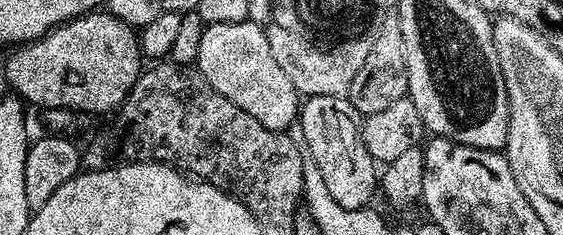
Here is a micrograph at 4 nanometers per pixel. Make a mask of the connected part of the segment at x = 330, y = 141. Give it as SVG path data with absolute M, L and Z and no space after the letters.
M342 95L334 97L307 96L303 100L298 116L299 127L301 133L304 134L303 142L306 144L307 154L310 156L311 162L312 159L316 162L315 174L322 177L326 190L330 192L330 197L334 197L334 201L338 201L338 205L342 205L342 209L358 209L369 206L373 202L372 194L377 194L378 191L378 164L370 157L370 153L362 141L362 117L354 109L350 100Z

